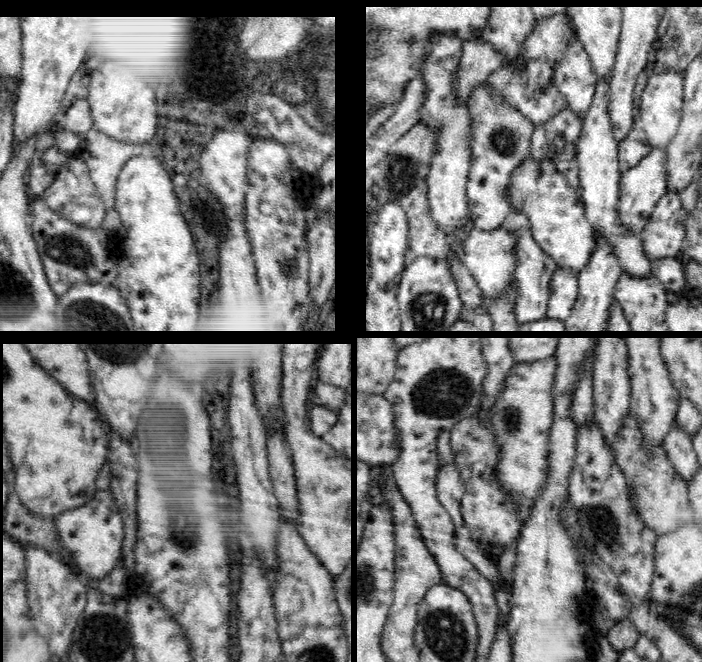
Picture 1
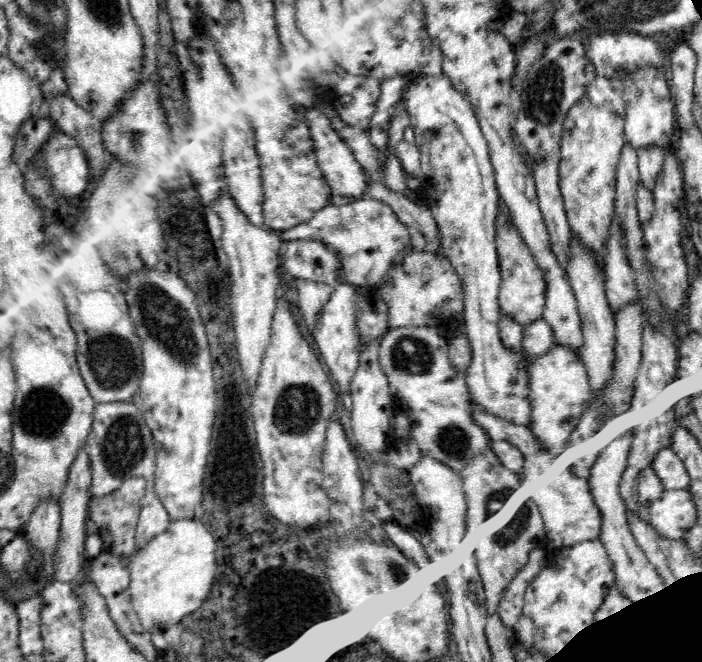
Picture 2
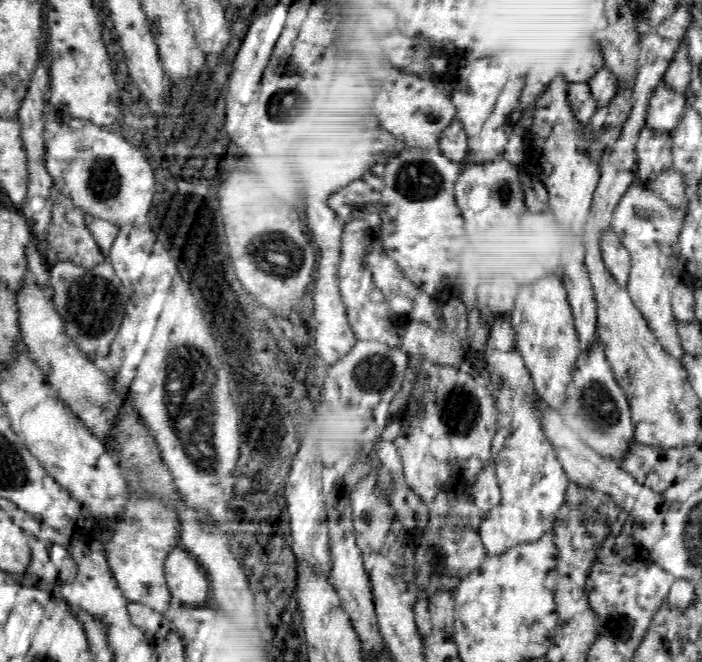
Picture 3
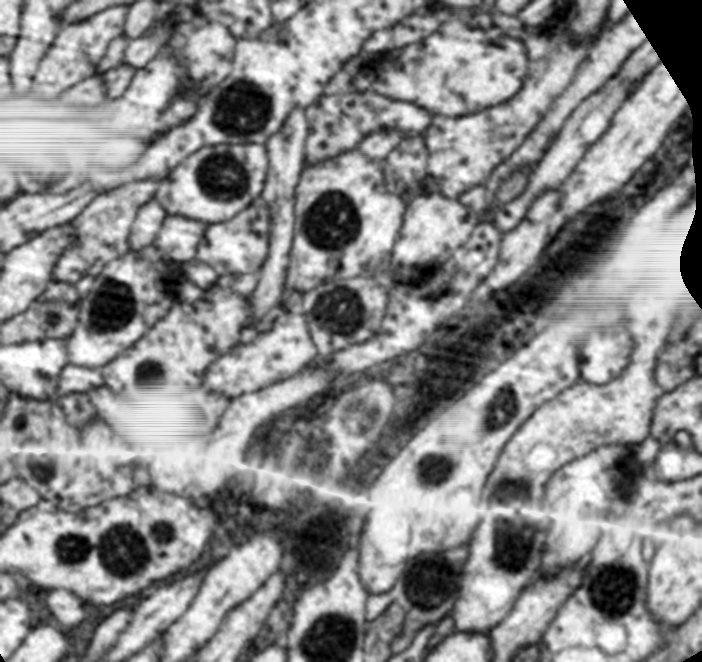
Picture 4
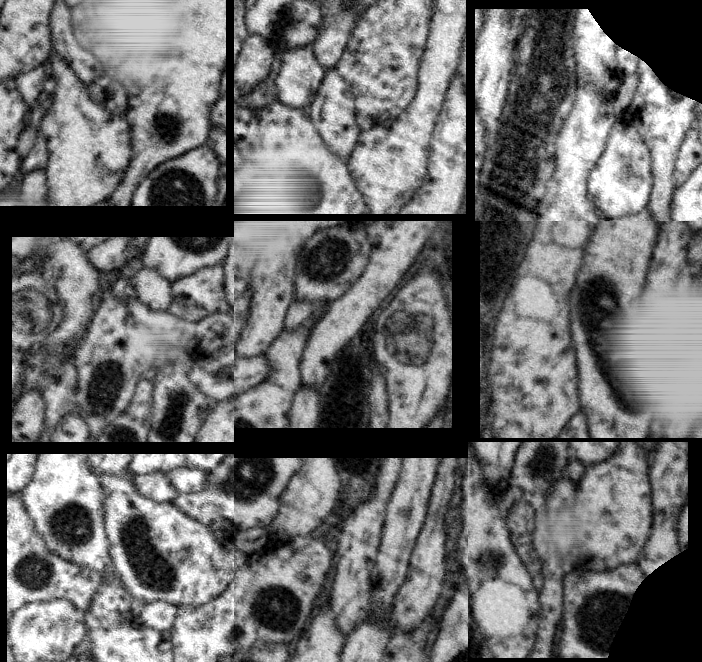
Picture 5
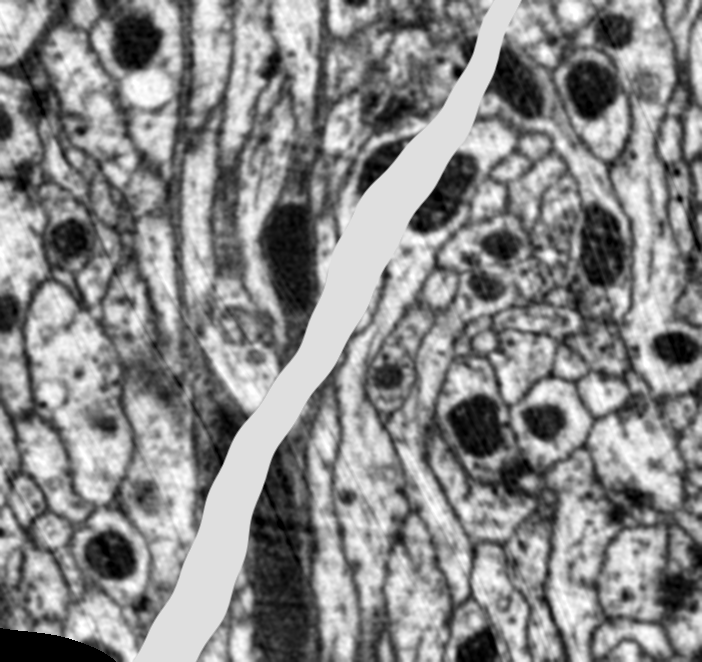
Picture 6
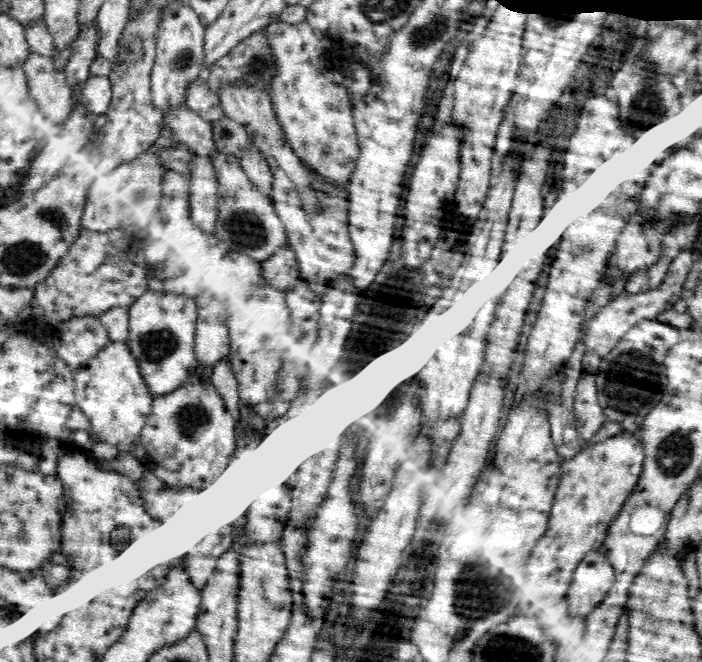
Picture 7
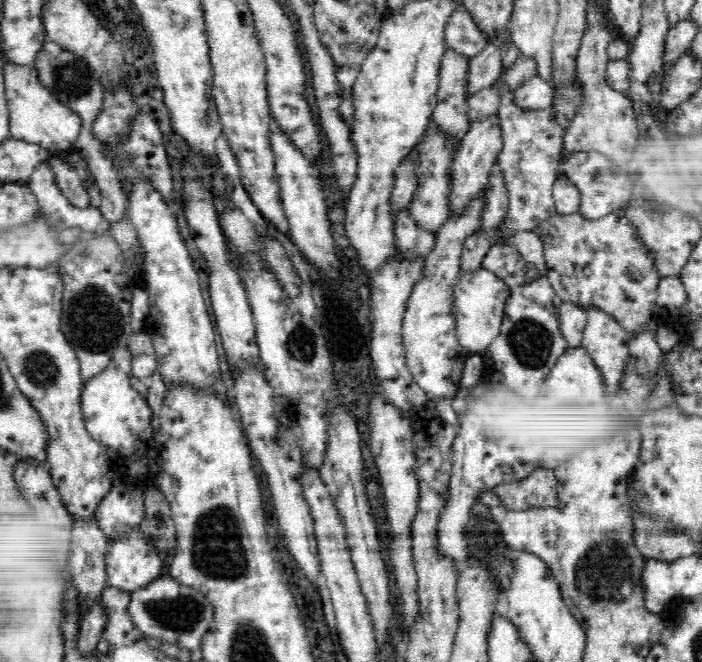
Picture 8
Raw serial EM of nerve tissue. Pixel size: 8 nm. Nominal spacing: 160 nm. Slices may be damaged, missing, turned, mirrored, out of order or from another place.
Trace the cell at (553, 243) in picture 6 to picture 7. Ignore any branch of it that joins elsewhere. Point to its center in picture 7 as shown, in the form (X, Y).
(203, 200)

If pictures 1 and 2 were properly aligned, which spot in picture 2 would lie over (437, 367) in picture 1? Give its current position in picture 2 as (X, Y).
(426, 304)

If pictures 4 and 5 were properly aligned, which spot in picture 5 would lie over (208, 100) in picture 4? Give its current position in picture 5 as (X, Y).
(128, 145)

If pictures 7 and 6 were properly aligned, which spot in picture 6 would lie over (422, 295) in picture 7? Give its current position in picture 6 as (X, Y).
(269, 235)

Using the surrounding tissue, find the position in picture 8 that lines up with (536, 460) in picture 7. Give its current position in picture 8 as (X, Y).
(182, 393)

